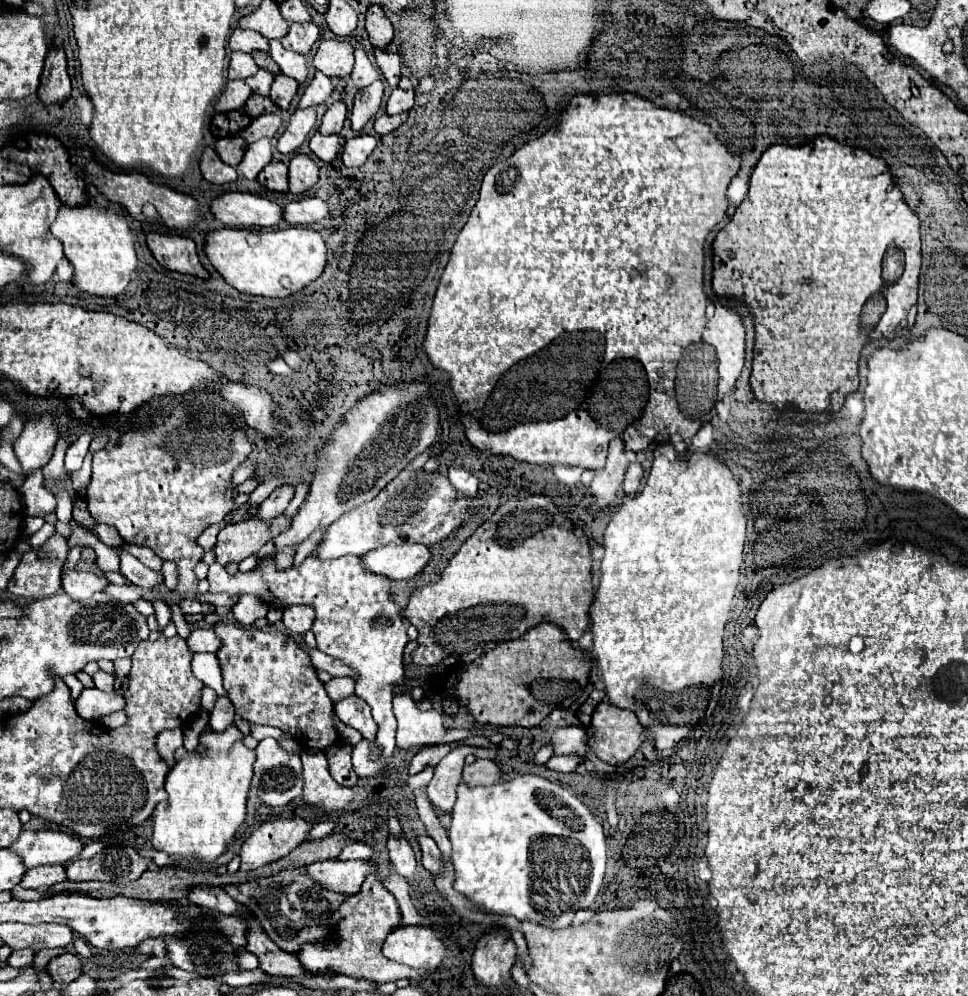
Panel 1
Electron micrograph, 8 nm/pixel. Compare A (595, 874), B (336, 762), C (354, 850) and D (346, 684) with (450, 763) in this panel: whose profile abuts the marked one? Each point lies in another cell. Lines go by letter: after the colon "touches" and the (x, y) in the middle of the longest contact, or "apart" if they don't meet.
A: touches (456, 797)
B: apart
C: apart
D: apart

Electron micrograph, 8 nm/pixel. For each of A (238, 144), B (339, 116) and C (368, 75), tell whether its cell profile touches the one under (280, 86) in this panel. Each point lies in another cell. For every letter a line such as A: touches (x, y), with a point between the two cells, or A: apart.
A: apart
B: apart
C: apart

